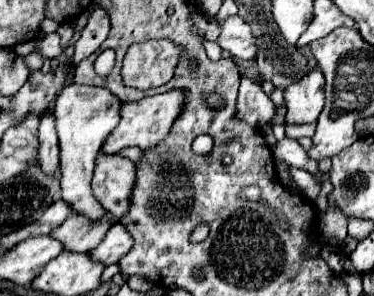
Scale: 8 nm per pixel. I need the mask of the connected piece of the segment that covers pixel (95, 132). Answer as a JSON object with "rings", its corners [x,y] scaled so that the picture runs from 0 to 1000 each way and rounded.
{"rings":[[[182,280],[150,321],[144,402],[150,402],[150,449],[160,470],[160,578],[166,578],[160,632],[171,686],[187,693],[198,720],[225,726],[235,747],[289,740],[294,753],[310,753],[299,726],[289,726],[267,686],[257,686],[241,605],[251,578],[251,537],[273,497],[273,476],[299,449],[299,436],[321,409],[321,341],[273,294]]]}

